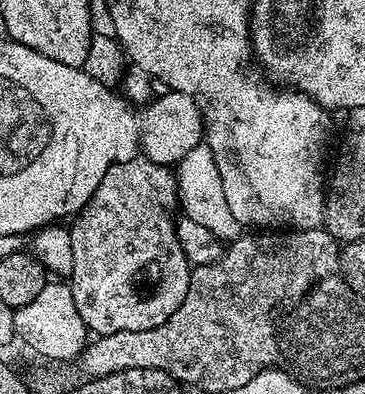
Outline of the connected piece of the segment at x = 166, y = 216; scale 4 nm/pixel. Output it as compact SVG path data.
M136 164L112 165L102 183L98 183L98 191L94 191L68 229L70 247L74 250L74 267L70 278L74 307L78 307L78 315L82 315L89 330L102 337L118 331L146 331L166 323L166 319L170 319L170 315L182 307L192 278L193 266L189 265L176 234L176 178L167 168L159 165Z

